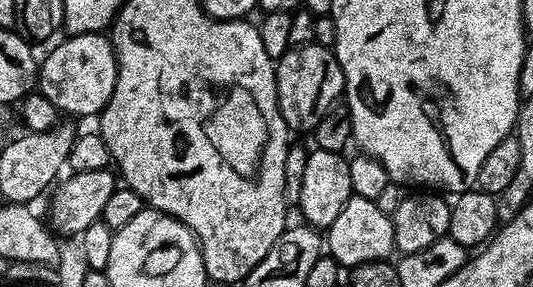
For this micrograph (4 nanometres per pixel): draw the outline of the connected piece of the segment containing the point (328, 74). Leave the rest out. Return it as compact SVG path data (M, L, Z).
M316 44L294 46L286 50L282 58L276 59L275 69L277 71L277 103L281 109L283 120L290 131L305 130L305 132L312 132L319 124L319 120L323 120L325 113L334 109L338 105L339 99L344 95L345 77L336 53L328 46Z

